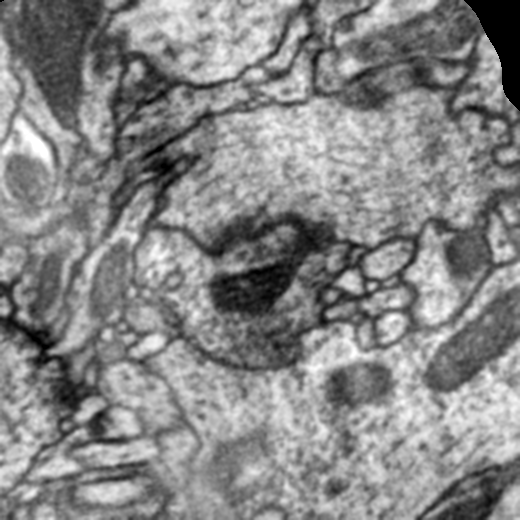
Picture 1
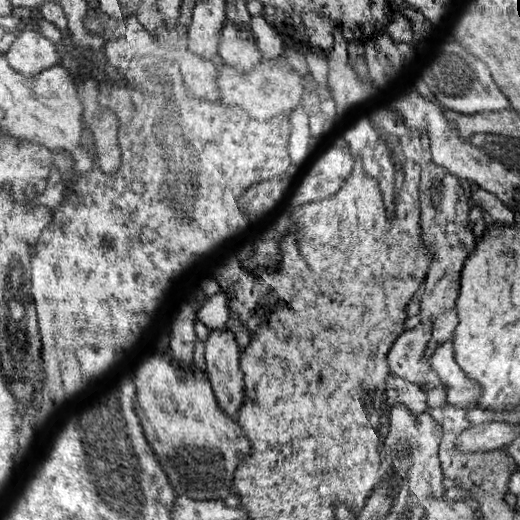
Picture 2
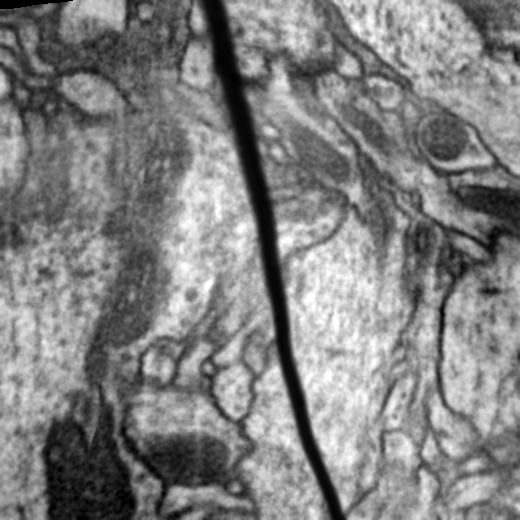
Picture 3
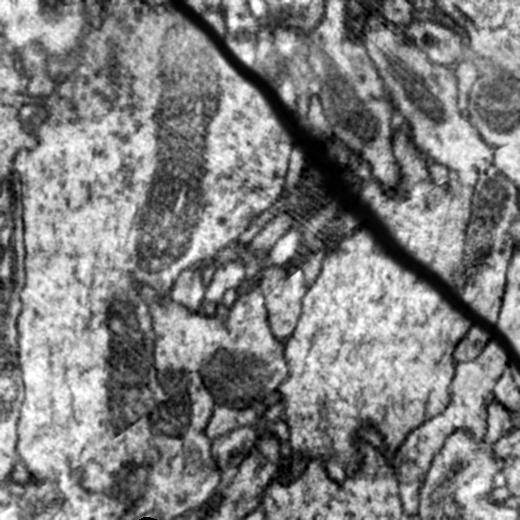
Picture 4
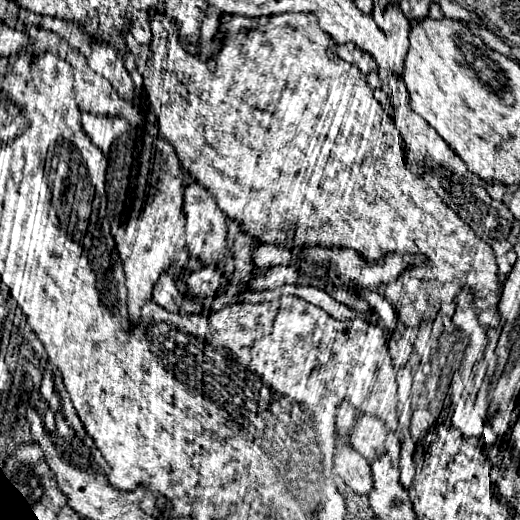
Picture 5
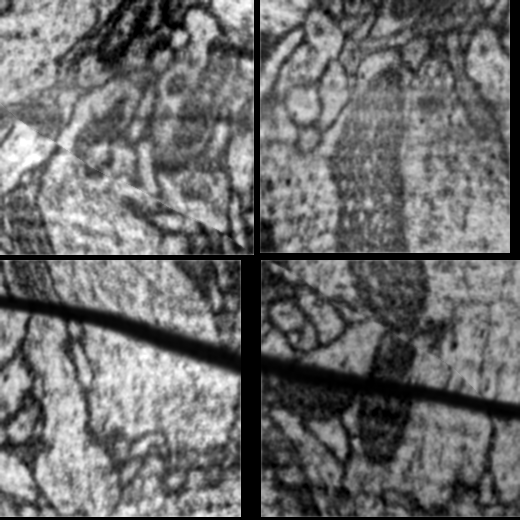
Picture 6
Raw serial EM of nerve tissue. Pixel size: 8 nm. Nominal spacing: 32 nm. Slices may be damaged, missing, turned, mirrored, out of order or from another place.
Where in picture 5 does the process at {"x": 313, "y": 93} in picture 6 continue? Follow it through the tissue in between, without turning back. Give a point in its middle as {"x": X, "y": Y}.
{"x": 368, "y": 434}

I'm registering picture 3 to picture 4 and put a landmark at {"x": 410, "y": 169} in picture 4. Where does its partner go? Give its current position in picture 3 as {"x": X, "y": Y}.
{"x": 379, "y": 196}

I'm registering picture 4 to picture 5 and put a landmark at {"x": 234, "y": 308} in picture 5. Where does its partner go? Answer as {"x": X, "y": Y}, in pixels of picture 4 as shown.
{"x": 240, "y": 230}

